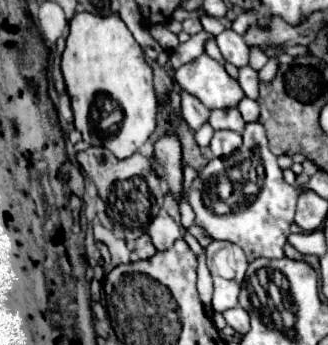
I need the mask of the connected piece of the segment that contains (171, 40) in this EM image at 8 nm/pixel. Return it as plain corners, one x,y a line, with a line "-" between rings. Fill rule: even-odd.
153,25
153,27
149,29
149,33
151,33
151,37
153,37
163,49
175,49
175,47
179,45
177,35
173,35
173,33
167,29
167,25

